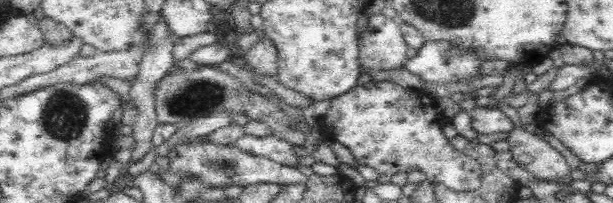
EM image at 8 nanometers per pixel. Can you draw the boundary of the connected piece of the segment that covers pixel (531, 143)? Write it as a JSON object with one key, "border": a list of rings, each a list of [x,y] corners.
{"border":[[[524,127],[513,130],[507,140],[512,158],[538,179],[562,180],[571,174],[563,154]]]}

